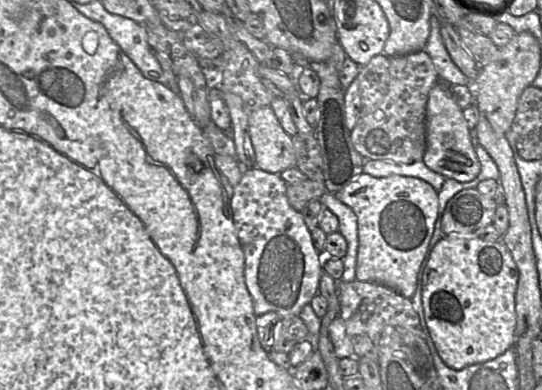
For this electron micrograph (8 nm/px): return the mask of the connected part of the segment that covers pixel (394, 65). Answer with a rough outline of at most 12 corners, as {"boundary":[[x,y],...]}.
{"boundary":[[424,51],[391,57],[387,94],[351,131],[364,159],[421,161],[437,82]]}

